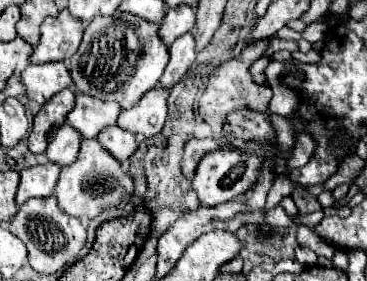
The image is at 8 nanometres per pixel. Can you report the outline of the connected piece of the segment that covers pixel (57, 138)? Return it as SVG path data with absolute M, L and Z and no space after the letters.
M63 123L49 137L49 145L45 149L47 159L61 167L67 167L67 165L71 165L71 161L77 159L79 143L81 143L79 133L75 133L75 129L71 129L71 125Z

